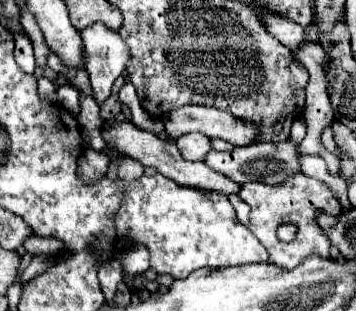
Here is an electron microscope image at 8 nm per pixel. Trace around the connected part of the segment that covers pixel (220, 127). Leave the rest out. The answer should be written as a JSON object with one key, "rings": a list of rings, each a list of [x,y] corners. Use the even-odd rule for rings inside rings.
{"rings":[[[181,106],[171,110],[163,118],[165,132],[171,138],[177,138],[179,134],[191,134],[201,132],[209,138],[223,138],[231,142],[233,146],[249,146],[257,138],[257,130],[235,118],[233,114],[227,114],[219,108],[209,106]]]}

